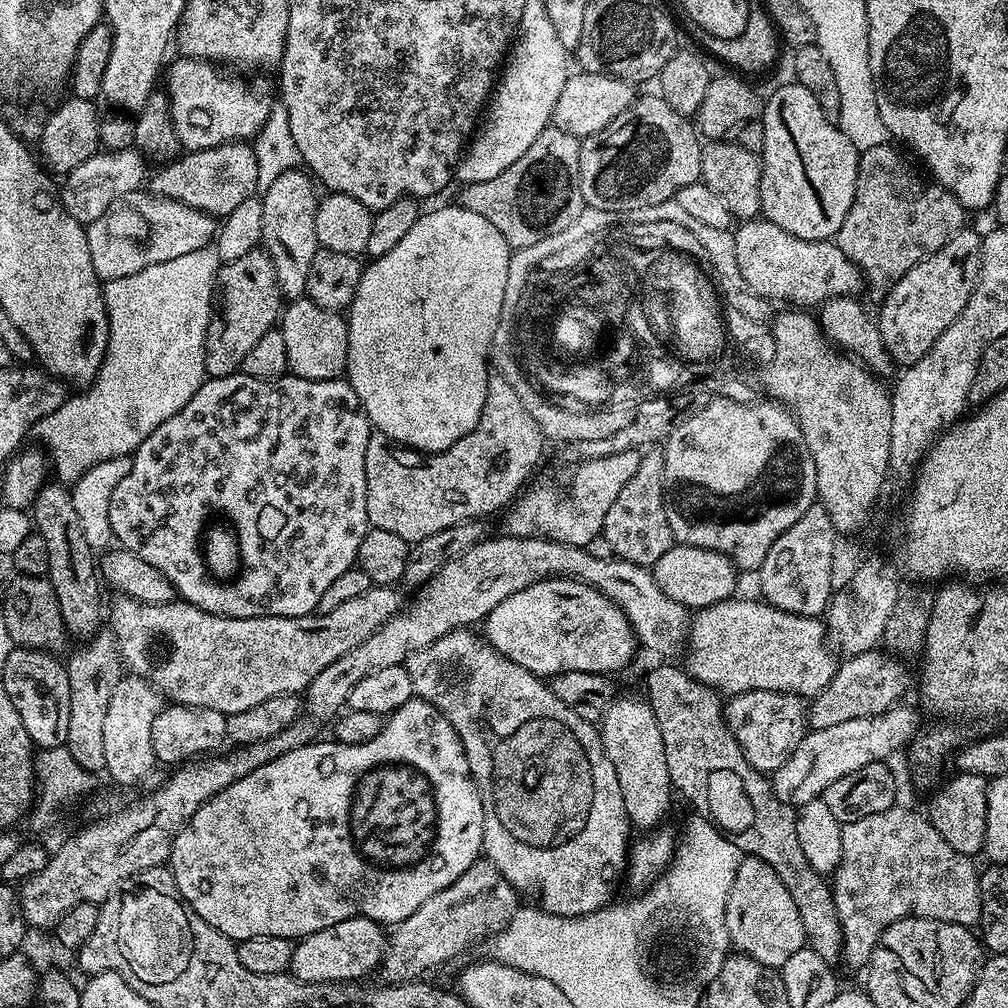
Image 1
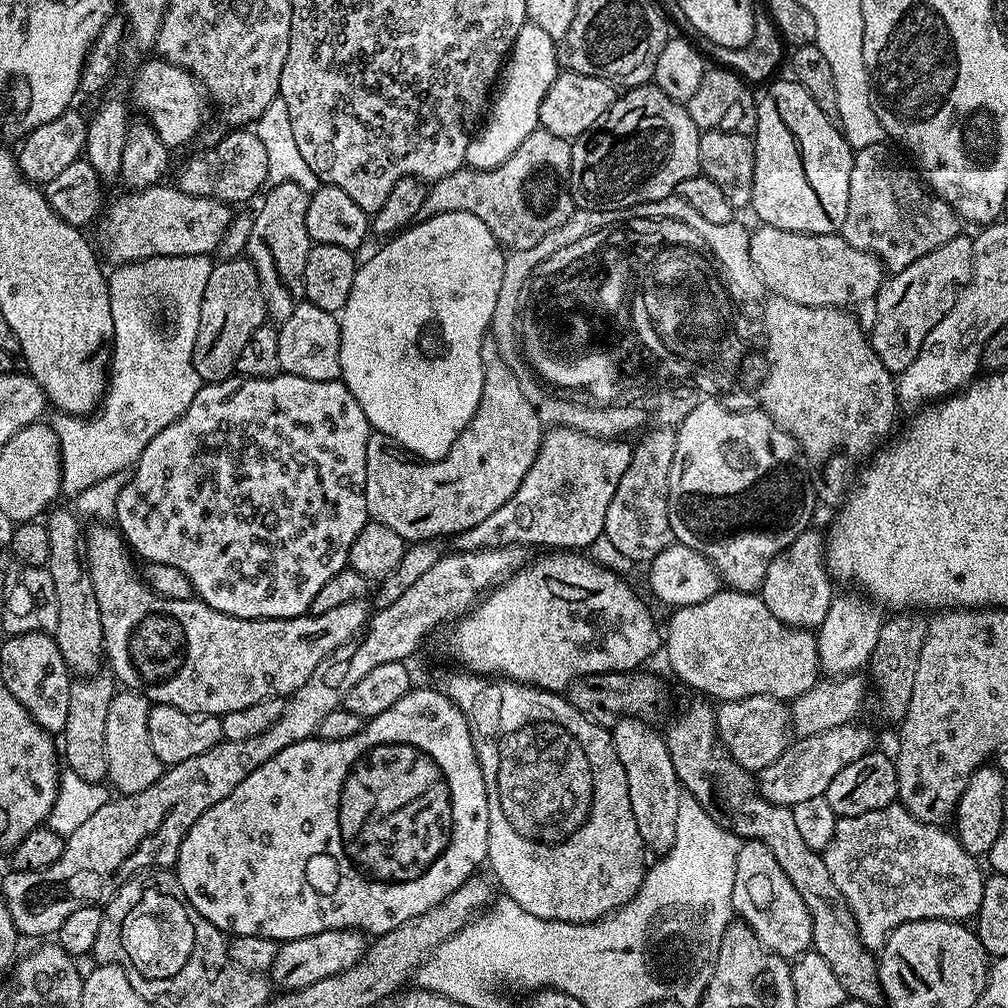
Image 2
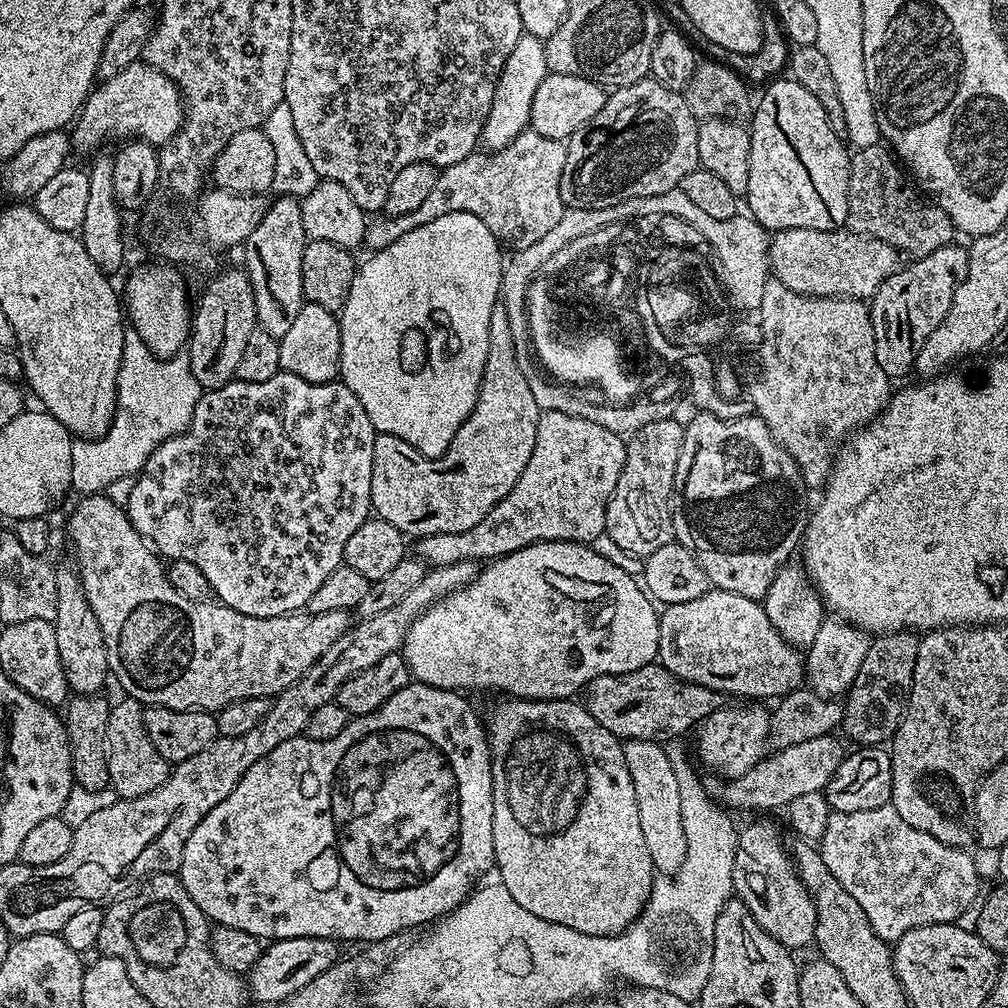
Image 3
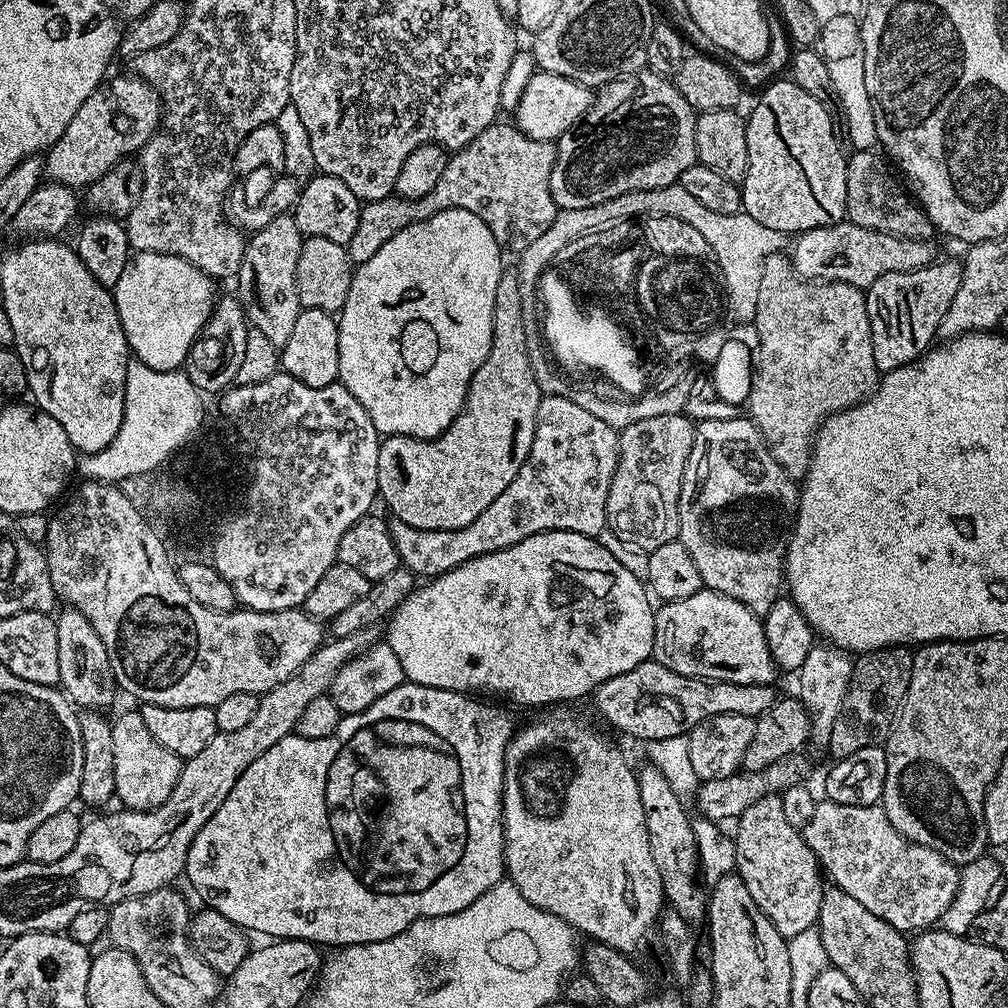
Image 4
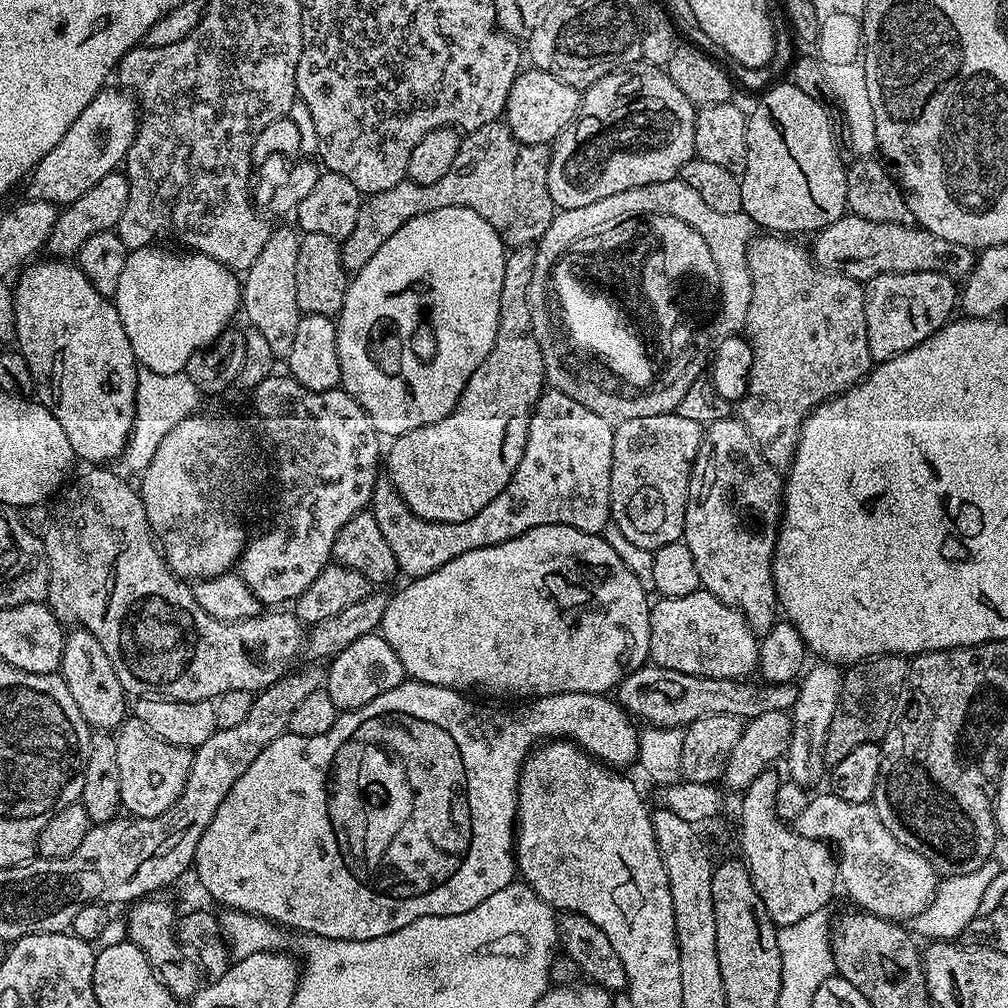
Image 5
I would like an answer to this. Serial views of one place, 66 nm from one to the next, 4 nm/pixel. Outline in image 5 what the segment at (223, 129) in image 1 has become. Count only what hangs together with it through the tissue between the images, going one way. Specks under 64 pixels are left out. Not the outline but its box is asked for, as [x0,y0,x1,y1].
[27,87,138,206]

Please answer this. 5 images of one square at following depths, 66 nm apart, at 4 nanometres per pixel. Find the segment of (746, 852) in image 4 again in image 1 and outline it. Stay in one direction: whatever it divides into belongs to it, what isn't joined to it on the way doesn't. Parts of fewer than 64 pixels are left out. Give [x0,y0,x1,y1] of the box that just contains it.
[726,856,807,968]

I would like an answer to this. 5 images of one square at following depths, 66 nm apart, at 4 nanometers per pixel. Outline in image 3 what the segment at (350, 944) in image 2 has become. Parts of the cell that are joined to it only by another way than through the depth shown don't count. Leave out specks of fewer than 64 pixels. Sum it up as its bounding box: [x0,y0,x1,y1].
[246,938,342,1006]

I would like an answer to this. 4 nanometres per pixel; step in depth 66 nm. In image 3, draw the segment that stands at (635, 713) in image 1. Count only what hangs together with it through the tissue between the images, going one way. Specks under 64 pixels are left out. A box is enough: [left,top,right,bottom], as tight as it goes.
[623,740,688,873]

